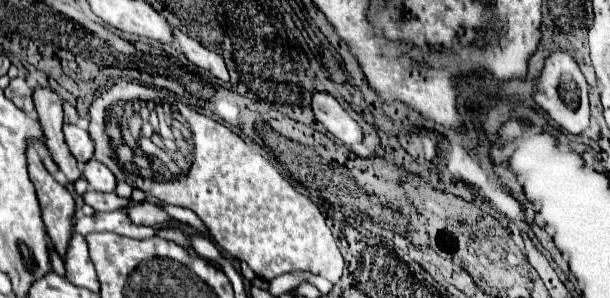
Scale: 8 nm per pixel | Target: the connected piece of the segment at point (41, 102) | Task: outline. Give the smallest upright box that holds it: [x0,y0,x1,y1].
[33,86,81,184]

